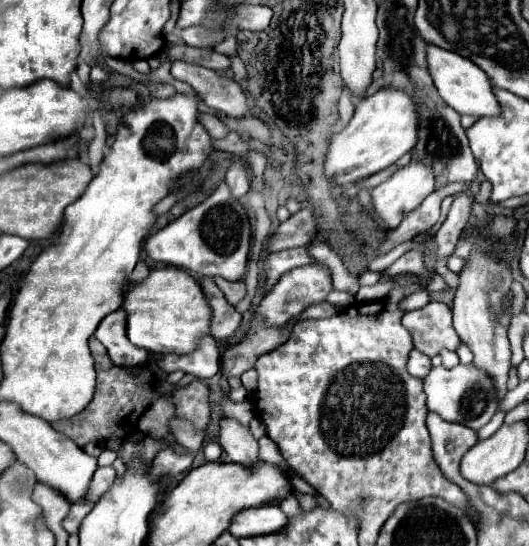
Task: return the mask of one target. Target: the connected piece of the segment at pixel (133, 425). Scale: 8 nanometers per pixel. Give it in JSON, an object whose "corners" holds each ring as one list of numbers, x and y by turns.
{"corners":[[89,339,91,353,95,357,95,371,97,371,97,387,95,387,95,397,91,403,81,411,77,417,69,419,59,419,53,423,57,431,73,439,79,447,85,447,91,439,95,437,127,437,137,431,137,421,145,409,149,409,151,401,159,397,159,393,151,387,153,373,151,371,141,371,139,375,129,375,125,369,113,365,113,361,107,355,107,349,95,339]]}

